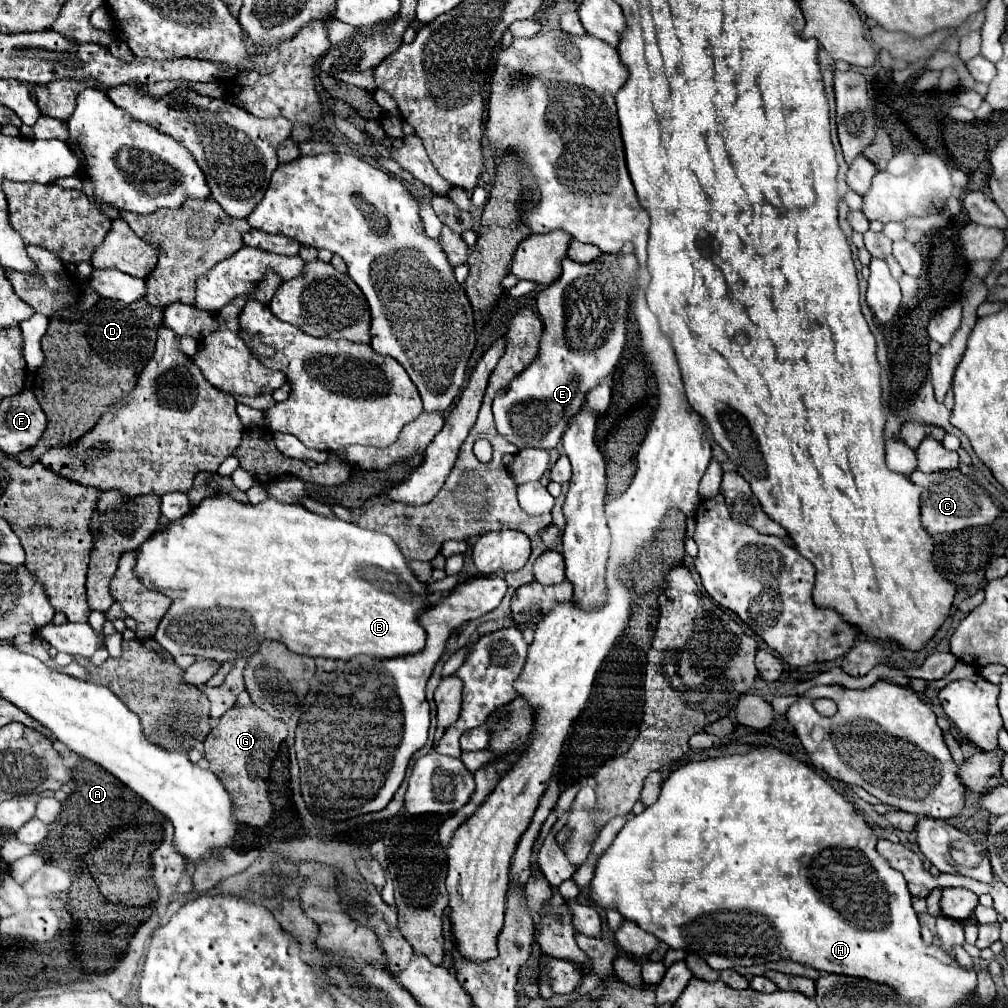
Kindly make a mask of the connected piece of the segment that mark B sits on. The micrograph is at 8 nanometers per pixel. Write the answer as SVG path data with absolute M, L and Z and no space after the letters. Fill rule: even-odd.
M227 498L225 502L201 502L193 512L185 514L179 520L165 522L161 532L155 532L147 542L141 544L139 556L137 556L137 568L135 574L137 578L151 590L163 592L173 600L169 612L163 616L157 628L157 642L171 654L171 656L181 656L181 654L191 654L191 656L201 656L201 658L211 658L217 662L225 660L235 660L239 656L249 656L257 652L257 644L263 640L277 640L283 642L291 652L305 654L305 656L321 656L321 658L331 658L331 660L343 660L349 662L353 656L373 656L373 658L395 658L395 656L409 656L417 654L419 650L425 648L427 632L419 624L421 614L429 608L429 598L433 596L427 590L427 584L421 582L413 570L409 568L405 556L397 548L397 544L373 530L363 530L353 522L345 522L339 518L323 518L319 514L309 512L301 504L281 504L277 500L267 498L259 506L251 504L237 504L233 498Z

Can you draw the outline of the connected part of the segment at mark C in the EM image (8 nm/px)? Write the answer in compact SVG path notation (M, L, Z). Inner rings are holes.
M959 470L951 472L913 472L911 482L917 486L923 486L921 494L921 524L927 534L941 534L941 532L957 532L971 526L983 526L993 522L999 516L999 508L971 482L967 476L963 476Z

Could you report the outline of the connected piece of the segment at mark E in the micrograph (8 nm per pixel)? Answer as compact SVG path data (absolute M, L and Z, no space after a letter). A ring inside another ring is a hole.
M601 254L599 260L591 264L575 264L573 260L563 260L563 274L543 288L537 294L537 308L543 318L543 338L541 352L533 366L525 368L505 390L501 390L493 400L493 416L497 424L497 432L521 448L555 448L571 420L585 402L585 394L595 388L603 378L607 378L625 344L627 334L627 308L629 308L629 292L633 292L633 282L637 276L639 264L635 254Z

